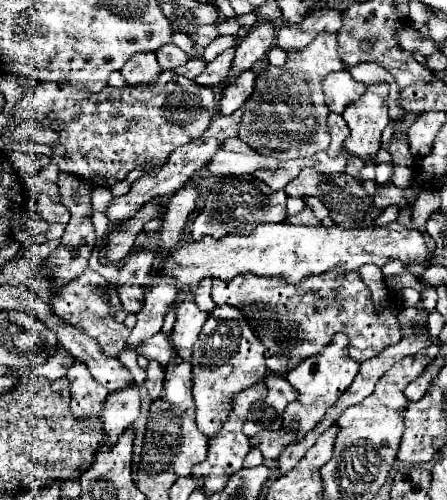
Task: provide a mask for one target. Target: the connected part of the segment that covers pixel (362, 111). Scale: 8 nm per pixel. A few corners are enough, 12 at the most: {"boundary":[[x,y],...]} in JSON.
{"boundary":[[388,82],[368,84],[342,114],[344,148],[376,156],[390,122]]}

